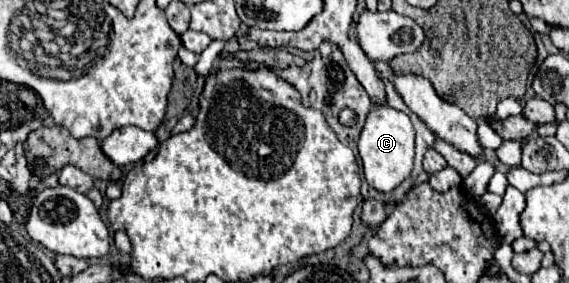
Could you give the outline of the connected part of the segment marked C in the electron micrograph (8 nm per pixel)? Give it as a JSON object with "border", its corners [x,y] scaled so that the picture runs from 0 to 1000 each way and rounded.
{"border":[[[682,371],[654,378],[629,491],[629,541],[650,661],[675,682],[685,682],[692,661],[699,661],[721,618],[728,569],[728,449],[717,406]]]}

